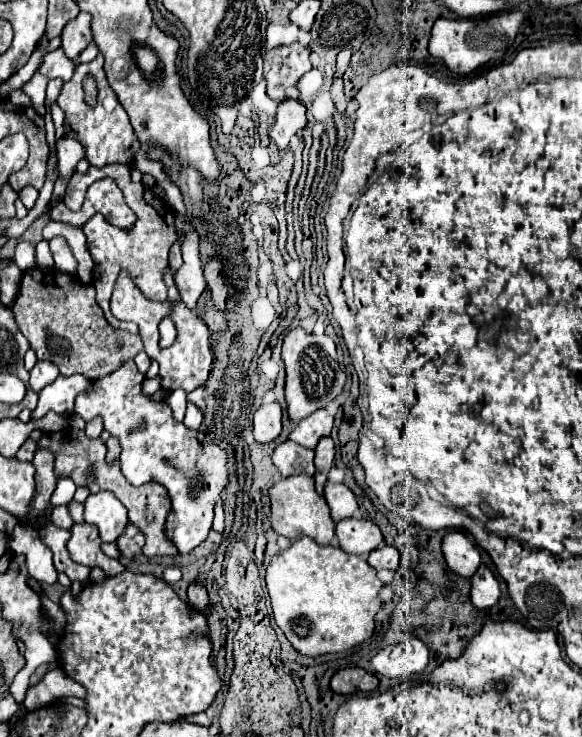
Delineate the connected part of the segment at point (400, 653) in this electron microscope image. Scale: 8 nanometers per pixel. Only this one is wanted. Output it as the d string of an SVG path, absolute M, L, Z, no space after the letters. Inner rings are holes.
M410 638L392 646L382 648L370 660L370 668L378 676L402 678L416 672L422 672L428 664L430 650L418 638Z

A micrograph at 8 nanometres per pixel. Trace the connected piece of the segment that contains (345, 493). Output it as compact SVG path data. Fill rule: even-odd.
M326 482L324 498L326 498L328 506L330 506L330 516L332 516L334 522L350 518L358 510L358 504L356 504L356 498L354 498L352 490L348 486L344 486L344 484Z

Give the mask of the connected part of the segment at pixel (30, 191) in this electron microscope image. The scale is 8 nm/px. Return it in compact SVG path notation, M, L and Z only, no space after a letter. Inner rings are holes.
M26 186L26 188L18 194L18 198L20 198L20 200L22 200L22 204L30 210L30 208L34 206L36 198L38 198L38 190L36 190L36 188L32 188L32 186Z

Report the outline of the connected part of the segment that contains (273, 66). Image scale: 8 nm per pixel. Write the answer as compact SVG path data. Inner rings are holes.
M300 42L266 50L264 78L266 78L266 92L272 100L280 102L280 98L286 98L284 90L288 86L294 86L298 78L312 68L308 54L310 50L304 48Z

